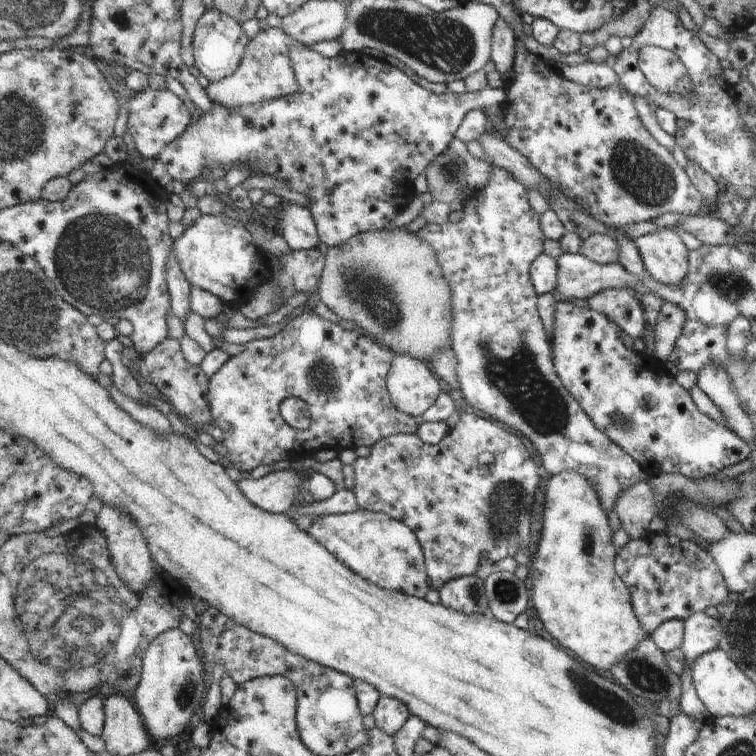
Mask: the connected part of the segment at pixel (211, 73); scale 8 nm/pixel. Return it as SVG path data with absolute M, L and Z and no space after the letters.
M209 9L199 20L198 30L194 34L195 67L209 82L219 82L223 78L228 78L241 66L247 46L250 44L241 25L231 16L216 9Z

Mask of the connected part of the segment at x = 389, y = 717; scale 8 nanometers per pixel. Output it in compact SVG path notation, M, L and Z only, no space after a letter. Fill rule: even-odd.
M382 696L377 704L374 719L376 727L389 732L391 736L398 733L407 720L411 719L411 710L400 699Z

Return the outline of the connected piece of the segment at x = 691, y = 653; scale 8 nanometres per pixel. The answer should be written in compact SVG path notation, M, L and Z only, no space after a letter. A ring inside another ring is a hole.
M703 611L695 612L683 620L682 644L680 650L691 662L699 656L718 647L720 623L706 616Z

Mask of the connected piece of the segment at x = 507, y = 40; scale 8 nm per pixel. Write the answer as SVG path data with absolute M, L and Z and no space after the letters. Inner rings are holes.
M499 18L493 28L492 61L499 74L509 74L514 66L517 38L513 26Z

